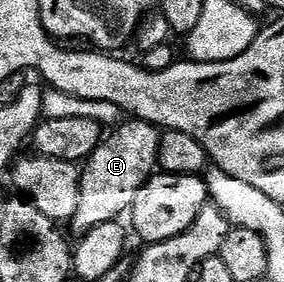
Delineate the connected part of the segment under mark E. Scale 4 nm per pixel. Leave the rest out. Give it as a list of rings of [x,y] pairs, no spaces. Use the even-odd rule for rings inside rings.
[[[129,118],[110,132],[113,133],[102,139],[80,169],[79,206],[71,221],[71,227],[77,234],[89,232],[100,224],[112,224],[124,217],[135,198],[135,190],[145,185],[157,162],[161,132],[154,124]]]

